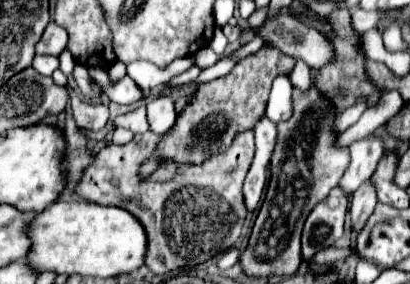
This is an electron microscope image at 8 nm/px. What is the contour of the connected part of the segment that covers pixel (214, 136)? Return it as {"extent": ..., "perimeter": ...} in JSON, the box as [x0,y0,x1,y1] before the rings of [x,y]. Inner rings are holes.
{"extent":[155,45,293,163],"perimeter":[[[265,45],[257,53],[241,59],[225,77],[203,83],[195,93],[193,105],[177,117],[173,129],[163,137],[155,157],[175,159],[181,163],[201,163],[213,153],[225,151],[239,131],[253,129],[265,111],[273,77],[277,73],[289,73],[293,63],[293,57],[277,53],[277,49],[269,49]]]}

